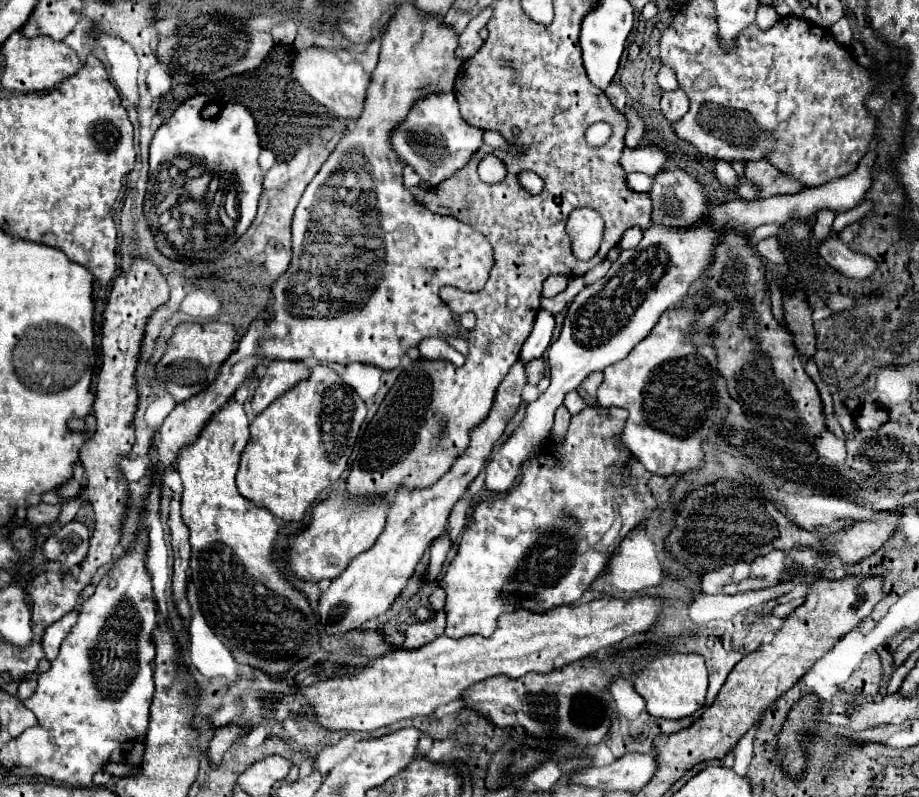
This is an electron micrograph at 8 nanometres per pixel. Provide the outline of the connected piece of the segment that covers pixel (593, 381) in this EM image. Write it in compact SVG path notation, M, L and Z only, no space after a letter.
M590 373L586 379L584 379L584 389L588 391L588 395L594 399L596 397L596 389L600 387L600 383L604 381L604 375L602 373Z

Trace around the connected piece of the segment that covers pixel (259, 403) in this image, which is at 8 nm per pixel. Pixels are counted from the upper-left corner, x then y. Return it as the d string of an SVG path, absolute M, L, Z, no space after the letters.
M270 361L266 373L260 377L260 385L252 399L252 409L260 413L282 393L292 389L300 379L308 379L310 369L300 361Z

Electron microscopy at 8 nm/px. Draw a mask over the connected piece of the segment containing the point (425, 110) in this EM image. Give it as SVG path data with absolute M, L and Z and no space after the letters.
M436 93L436 95L430 95L426 99L416 101L416 105L408 113L406 121L392 133L392 145L394 145L396 153L402 157L402 161L412 165L414 171L424 181L428 181L432 185L438 185L438 183L446 181L448 177L452 177L458 169L462 169L464 163L468 163L468 159L482 147L482 133L484 133L482 129L472 127L462 119L454 93Z

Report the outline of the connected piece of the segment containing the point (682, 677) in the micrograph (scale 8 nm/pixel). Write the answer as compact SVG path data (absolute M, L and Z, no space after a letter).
M666 653L660 659L654 659L646 669L636 675L634 687L638 695L646 701L646 711L652 717L662 719L684 719L696 713L706 701L708 689L708 671L704 659L696 653Z

